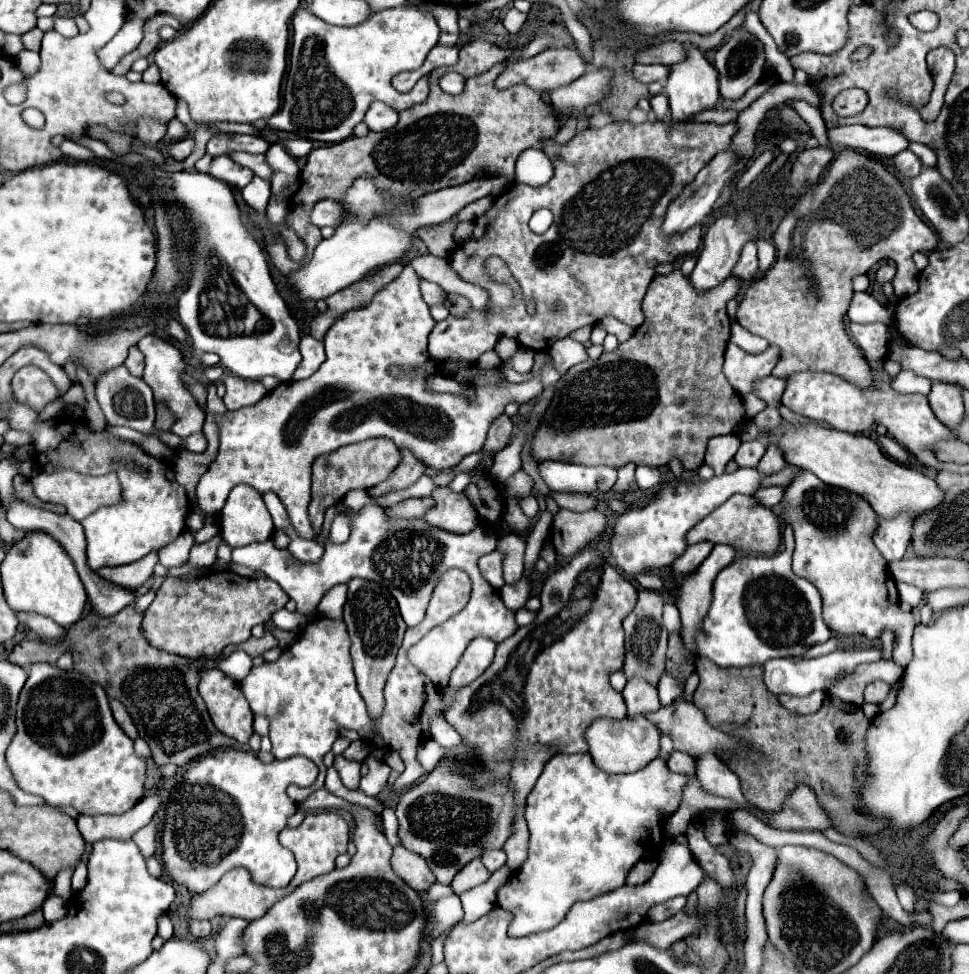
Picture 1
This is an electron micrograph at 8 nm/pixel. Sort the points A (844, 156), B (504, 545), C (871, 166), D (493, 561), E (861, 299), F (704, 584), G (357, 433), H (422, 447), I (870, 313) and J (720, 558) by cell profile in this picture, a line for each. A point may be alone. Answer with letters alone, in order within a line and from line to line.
A C
B
D
E I
F J
G H

